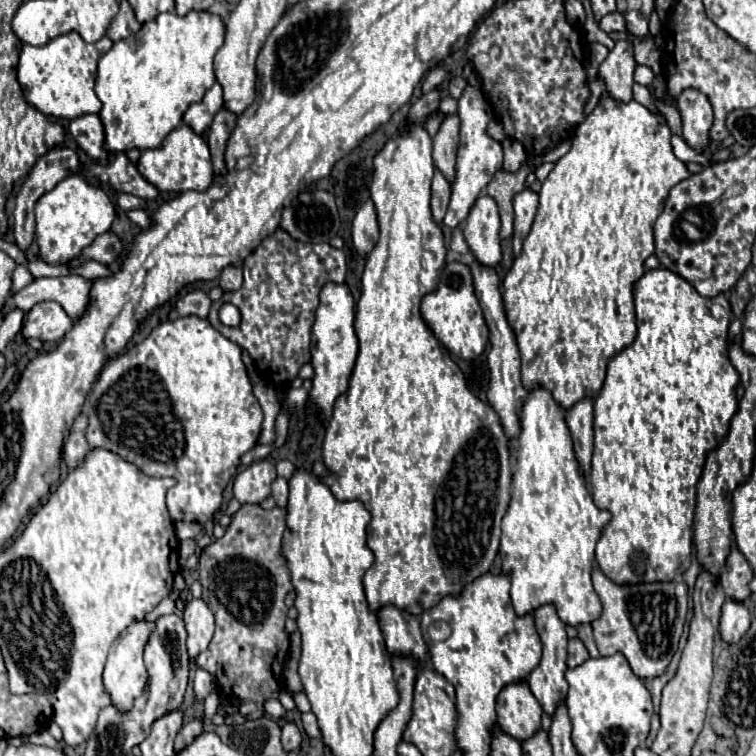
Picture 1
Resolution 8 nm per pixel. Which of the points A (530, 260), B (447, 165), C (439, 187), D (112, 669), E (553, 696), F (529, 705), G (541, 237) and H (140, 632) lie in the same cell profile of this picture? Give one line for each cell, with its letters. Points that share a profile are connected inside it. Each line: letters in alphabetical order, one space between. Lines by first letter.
A G
B
C
D H
E
F

